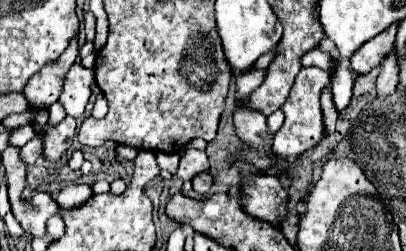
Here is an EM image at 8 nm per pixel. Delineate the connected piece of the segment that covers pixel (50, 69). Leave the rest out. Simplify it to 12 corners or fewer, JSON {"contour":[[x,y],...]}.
{"contour":[[72,39],[58,61],[44,65],[26,83],[30,107],[50,107],[58,101],[64,77],[78,57]]}

